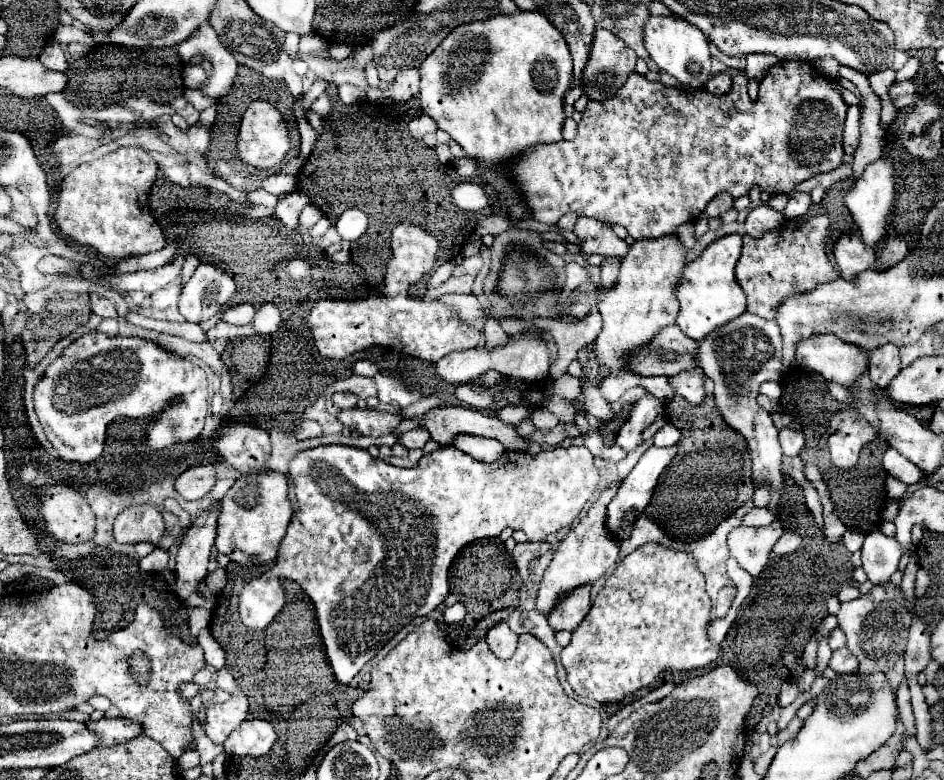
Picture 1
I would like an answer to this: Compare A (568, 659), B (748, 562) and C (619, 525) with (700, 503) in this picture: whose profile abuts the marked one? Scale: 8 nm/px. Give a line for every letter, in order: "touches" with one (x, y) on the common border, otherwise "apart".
A: touches (676, 549)
B: touches (728, 535)
C: touches (659, 478)

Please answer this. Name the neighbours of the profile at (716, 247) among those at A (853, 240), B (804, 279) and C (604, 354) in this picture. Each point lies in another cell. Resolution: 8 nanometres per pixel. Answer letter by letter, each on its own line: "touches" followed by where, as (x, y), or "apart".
A: apart
B: touches (735, 276)
C: touches (676, 295)

